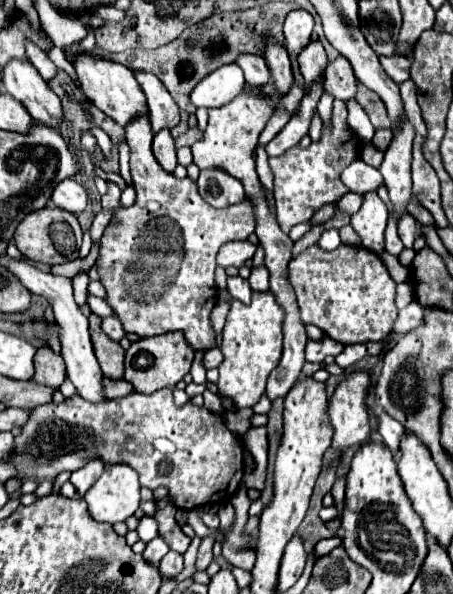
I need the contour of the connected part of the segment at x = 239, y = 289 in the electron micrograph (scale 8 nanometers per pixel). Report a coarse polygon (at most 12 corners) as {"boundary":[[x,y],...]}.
{"boundary":[[240,276],[228,278],[228,292],[234,300],[250,302],[252,290]]}

